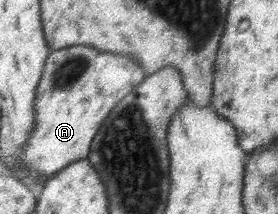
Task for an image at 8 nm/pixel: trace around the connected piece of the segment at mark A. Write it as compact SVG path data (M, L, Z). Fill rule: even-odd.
M87 45L51 50L37 85L34 129L21 147L18 163L39 173L47 182L68 164L88 156L105 118L143 80L145 72L129 55L102 51Z

